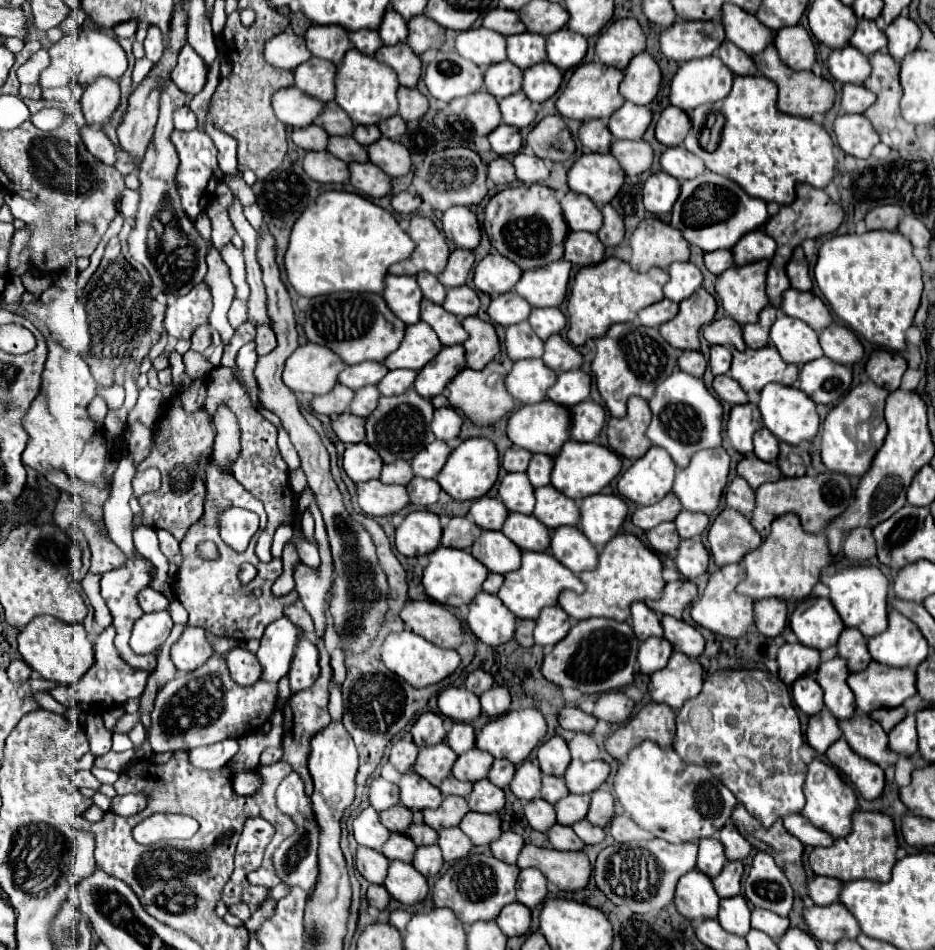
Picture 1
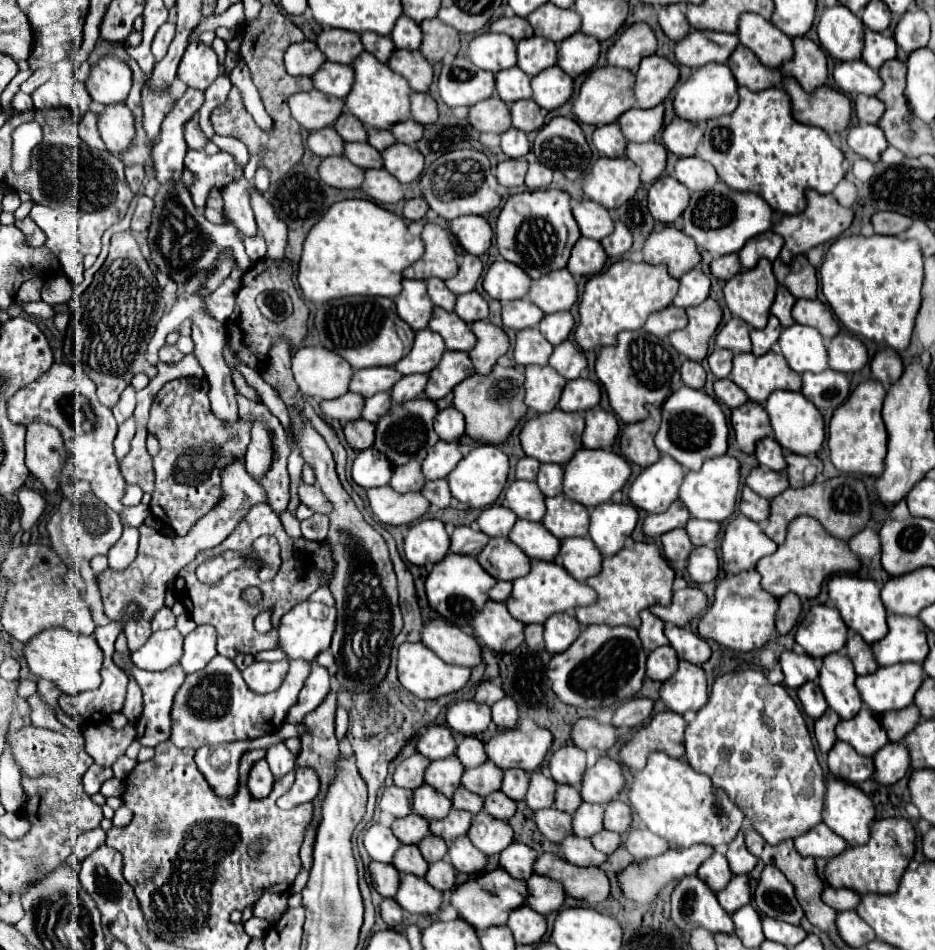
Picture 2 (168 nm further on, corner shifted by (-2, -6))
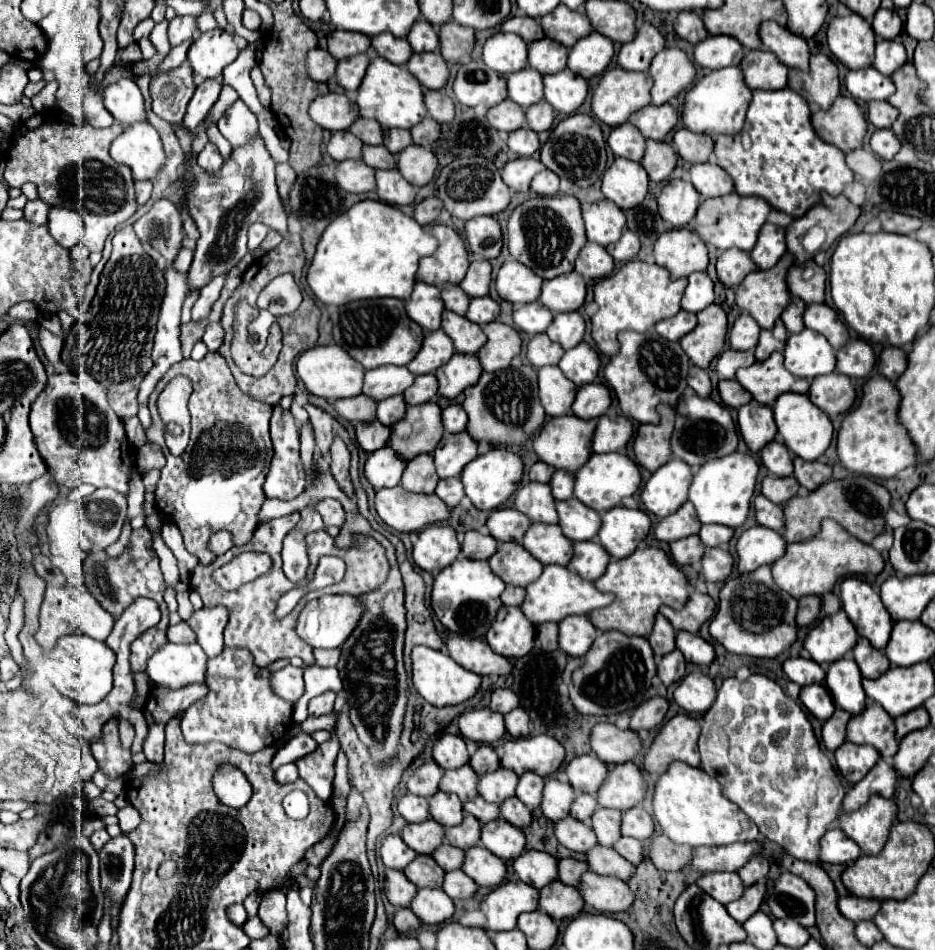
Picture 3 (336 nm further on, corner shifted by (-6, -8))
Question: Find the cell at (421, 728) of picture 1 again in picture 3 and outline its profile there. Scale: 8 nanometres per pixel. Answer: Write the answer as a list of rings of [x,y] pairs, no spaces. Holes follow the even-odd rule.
[[[443,735],[433,745],[433,759],[443,769],[459,769],[469,763],[465,741],[459,735]]]

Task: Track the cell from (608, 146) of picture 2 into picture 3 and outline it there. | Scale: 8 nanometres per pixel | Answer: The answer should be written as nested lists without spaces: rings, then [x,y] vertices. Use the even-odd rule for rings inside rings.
[[[623,123],[615,127],[609,135],[609,147],[617,157],[625,157],[631,161],[641,161],[645,153],[645,137],[631,123]]]

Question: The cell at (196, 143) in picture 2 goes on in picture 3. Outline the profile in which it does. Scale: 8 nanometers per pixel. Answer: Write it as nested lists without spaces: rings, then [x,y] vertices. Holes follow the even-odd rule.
[[[207,143],[207,145],[203,147],[203,151],[199,153],[199,157],[197,157],[197,163],[199,163],[199,167],[201,167],[205,173],[215,175],[215,173],[223,167],[223,157],[221,157],[219,149],[217,149],[213,143]]]

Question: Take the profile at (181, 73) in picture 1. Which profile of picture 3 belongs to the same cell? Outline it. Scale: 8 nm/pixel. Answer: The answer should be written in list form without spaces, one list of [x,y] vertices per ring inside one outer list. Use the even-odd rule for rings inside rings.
[[[219,27],[201,33],[187,53],[193,71],[205,79],[221,75],[221,71],[235,61],[237,55],[239,47],[235,43],[235,35]]]

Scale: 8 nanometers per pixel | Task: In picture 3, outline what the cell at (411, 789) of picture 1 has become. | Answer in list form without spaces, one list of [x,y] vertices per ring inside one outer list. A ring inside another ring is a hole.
[[[435,793],[433,797],[429,797],[429,805],[431,817],[443,827],[455,827],[463,821],[463,803],[451,793]]]

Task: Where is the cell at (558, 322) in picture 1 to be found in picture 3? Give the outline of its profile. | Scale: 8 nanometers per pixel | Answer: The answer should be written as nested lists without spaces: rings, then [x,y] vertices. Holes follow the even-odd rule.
[[[577,311],[559,313],[547,329],[547,335],[551,337],[551,341],[557,341],[563,349],[571,349],[583,341],[585,319]]]

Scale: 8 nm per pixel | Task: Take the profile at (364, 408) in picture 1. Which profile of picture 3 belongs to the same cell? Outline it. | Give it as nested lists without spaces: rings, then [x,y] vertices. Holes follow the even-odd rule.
[[[393,395],[393,397],[387,397],[383,401],[379,401],[379,407],[377,407],[377,419],[391,427],[395,425],[395,421],[401,421],[403,419],[403,413],[407,411],[407,403],[403,401],[403,395]]]

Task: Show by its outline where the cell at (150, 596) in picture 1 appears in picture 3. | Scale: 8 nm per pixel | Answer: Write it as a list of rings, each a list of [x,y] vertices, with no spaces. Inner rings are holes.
[[[185,621],[179,625],[171,625],[167,629],[167,637],[171,643],[195,643],[195,633]]]

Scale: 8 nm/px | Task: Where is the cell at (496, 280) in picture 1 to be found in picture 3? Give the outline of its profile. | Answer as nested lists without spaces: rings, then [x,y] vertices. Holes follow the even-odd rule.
[[[507,261],[497,273],[497,293],[509,303],[533,303],[539,299],[543,279],[519,261]]]

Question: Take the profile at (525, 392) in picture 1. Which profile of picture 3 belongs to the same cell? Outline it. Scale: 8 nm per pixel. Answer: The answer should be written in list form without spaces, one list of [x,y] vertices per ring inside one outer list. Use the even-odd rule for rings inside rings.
[[[559,367],[539,369],[539,399],[547,415],[567,415],[575,401],[577,385],[569,381]]]

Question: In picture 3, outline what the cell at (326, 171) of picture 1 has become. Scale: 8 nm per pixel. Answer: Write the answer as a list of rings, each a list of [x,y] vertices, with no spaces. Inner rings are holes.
[[[361,159],[357,161],[341,161],[337,165],[337,183],[349,193],[367,193],[375,191],[375,169],[365,165]]]

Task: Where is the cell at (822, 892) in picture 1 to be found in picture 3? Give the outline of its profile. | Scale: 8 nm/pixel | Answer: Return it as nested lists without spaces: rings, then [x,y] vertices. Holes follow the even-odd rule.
[[[847,895],[847,897],[839,899],[839,911],[853,923],[871,921],[875,917],[875,913],[879,911],[879,905],[881,903],[875,899],[863,899],[857,895]]]

